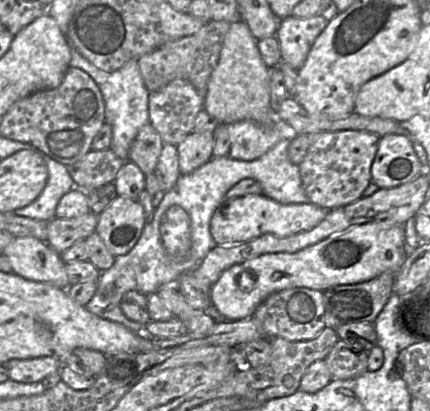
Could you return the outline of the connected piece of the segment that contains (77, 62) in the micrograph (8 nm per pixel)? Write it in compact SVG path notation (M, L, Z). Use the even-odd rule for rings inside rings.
M70 45L70 66L77 67L88 73L99 86L105 102L105 122L112 127L112 151L124 162L129 161L129 150L139 130L150 123L149 90L144 84L138 59L131 59L119 70L107 73L85 59Z

